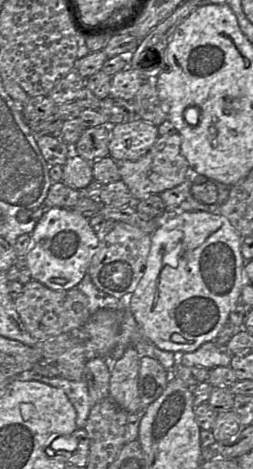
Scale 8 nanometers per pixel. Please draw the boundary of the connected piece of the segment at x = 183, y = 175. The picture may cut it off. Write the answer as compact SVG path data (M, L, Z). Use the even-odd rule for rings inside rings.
M175 132L159 136L150 150L137 161L116 161L123 181L128 187L133 201L137 202L150 195L159 195L170 190L187 179L189 164L181 153L181 136Z

